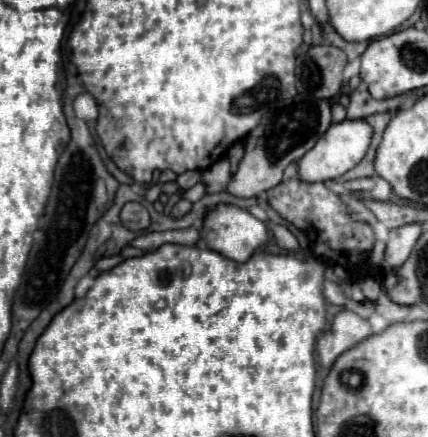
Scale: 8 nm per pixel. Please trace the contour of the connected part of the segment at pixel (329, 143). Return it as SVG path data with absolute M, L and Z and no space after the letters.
M346 119L342 123L332 123L328 131L320 137L320 141L298 161L298 173L302 181L314 183L314 181L328 181L328 179L338 179L346 171L354 169L362 157L366 155L370 141L372 141L372 127L368 125L366 119Z

